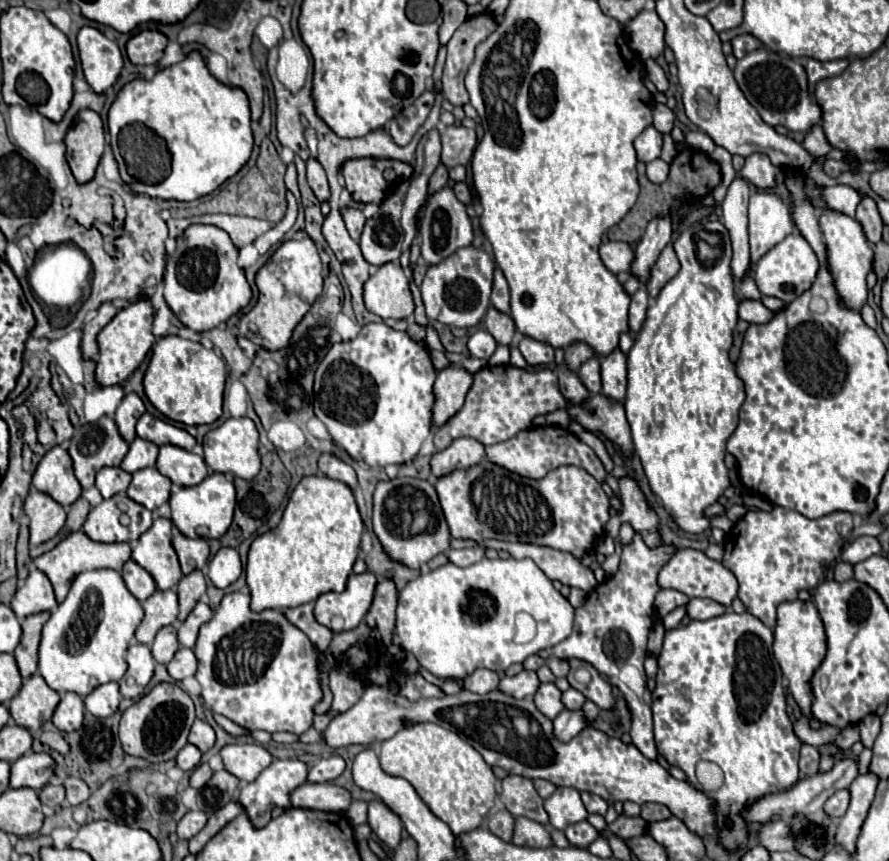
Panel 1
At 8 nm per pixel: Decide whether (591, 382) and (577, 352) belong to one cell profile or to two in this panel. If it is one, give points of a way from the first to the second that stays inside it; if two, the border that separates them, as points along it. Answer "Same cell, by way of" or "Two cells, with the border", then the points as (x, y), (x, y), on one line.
Two cells, with the border (577, 370), (586, 361), (588, 361), (588, 359), (591, 359), (596, 355)

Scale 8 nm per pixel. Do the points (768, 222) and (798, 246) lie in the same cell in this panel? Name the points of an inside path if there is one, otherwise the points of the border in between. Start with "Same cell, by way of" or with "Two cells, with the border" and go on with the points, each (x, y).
Two cells, with the border (753, 266), (772, 247), (781, 243), (789, 234), (796, 231)

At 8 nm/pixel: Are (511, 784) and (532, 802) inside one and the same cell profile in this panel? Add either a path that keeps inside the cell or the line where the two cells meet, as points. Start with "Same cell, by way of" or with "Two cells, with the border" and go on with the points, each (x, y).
Same cell, by way of (519, 798)

